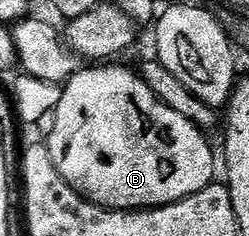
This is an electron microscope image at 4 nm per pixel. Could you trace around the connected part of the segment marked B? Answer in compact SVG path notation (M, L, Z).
M116 65L81 69L63 83L54 132L46 139L54 168L83 198L105 210L168 206L213 185L216 158L205 131L166 108L137 71Z

